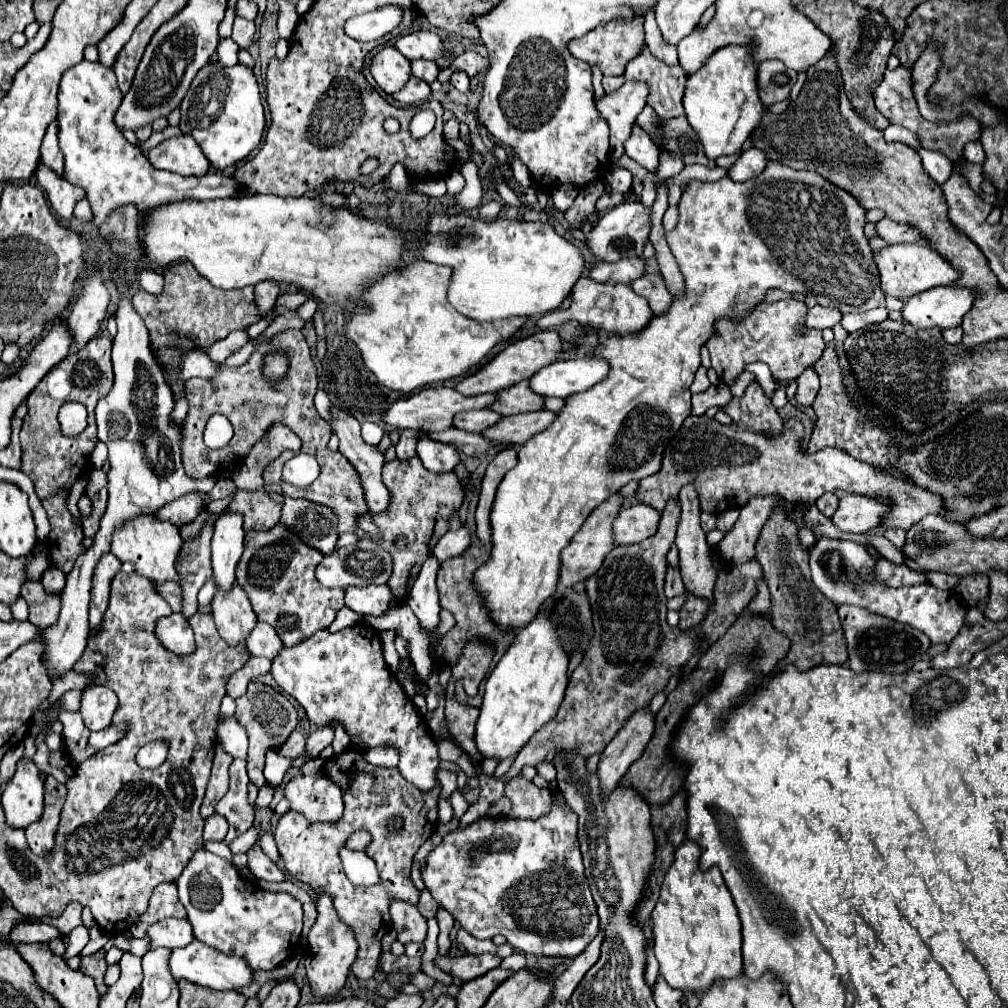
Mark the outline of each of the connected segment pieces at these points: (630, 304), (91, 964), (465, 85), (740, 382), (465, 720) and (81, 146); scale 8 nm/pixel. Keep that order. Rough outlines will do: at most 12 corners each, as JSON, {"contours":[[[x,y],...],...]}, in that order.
{"contours":[[[581,277],[571,307],[537,321],[567,319],[611,335],[643,331],[651,321],[645,297],[631,285]],[[105,949],[81,957],[79,971],[95,979],[97,991],[105,995]],[[455,71],[451,85],[457,91],[469,91],[467,73]],[[742,372],[730,386],[733,397],[741,397],[756,381],[755,375]],[[451,677],[445,701],[445,719],[453,737],[473,757],[477,709],[455,699]],[[81,61],[59,85],[63,177],[93,225],[125,205],[225,199],[217,173],[155,169],[113,115],[111,67]]]}

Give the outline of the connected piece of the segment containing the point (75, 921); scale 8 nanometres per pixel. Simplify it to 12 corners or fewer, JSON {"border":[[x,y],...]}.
{"border":[[71,901],[59,917],[31,917],[27,923],[49,923],[69,935],[81,925],[83,905]]}

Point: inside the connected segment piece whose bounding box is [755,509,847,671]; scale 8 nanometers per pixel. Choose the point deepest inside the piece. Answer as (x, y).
(813, 625)

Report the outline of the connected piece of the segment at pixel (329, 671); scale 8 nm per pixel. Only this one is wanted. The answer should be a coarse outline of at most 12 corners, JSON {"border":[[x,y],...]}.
{"border":[[369,625],[283,649],[271,675],[317,727],[401,749],[419,789],[437,743]]}

